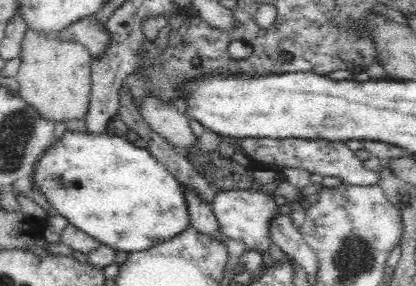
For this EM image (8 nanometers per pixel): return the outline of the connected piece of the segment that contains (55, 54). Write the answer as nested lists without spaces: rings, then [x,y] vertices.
[[[27,28],[21,50],[19,72],[16,79],[19,92],[27,104],[31,104],[43,118],[54,122],[73,118],[86,118],[92,87],[92,61],[89,50],[73,40],[64,40],[60,32],[53,35]]]

